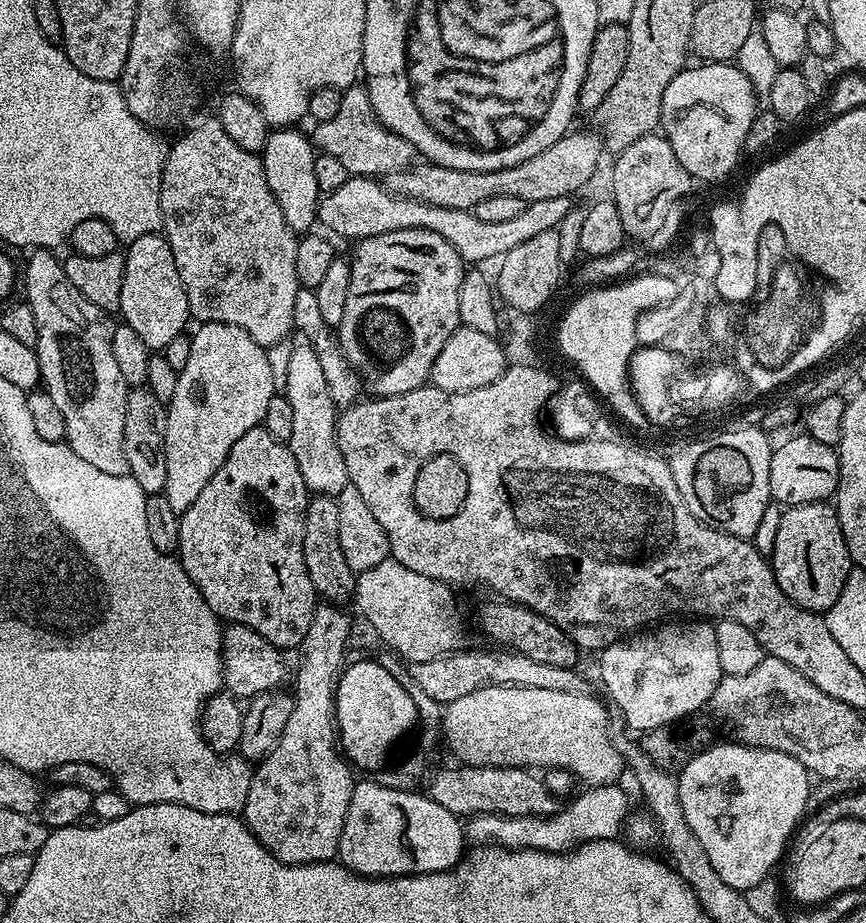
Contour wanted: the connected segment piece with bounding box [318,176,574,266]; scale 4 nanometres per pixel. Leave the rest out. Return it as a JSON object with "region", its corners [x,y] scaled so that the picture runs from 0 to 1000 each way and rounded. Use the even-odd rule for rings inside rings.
{"region":[[[403,191],[396,202],[390,202],[390,206],[373,209],[367,238],[371,244],[374,242],[380,247],[380,252],[389,251],[393,256],[410,258],[450,254],[455,249],[497,249],[501,254],[510,254],[510,258],[515,258],[515,262],[520,262],[520,267],[524,267],[524,271],[529,271],[531,278],[542,287],[554,288],[560,285],[558,282],[576,283],[603,262],[611,261],[627,250],[641,248],[662,223],[662,218],[655,212],[630,215],[626,219],[606,221],[603,232],[585,241],[552,241],[545,229],[497,223],[492,219],[457,212],[442,203],[438,194]]]}

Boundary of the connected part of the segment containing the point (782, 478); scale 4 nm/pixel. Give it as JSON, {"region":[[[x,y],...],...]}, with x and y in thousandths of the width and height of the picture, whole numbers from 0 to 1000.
{"region":[[[932,470],[915,472],[906,481],[895,482],[889,496],[891,542],[902,548],[946,546],[964,538],[970,521],[970,495],[958,481],[945,479]]]}

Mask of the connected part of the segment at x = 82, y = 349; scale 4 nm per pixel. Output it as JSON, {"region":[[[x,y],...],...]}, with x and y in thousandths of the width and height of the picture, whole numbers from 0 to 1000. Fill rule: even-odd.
{"region":[[[42,271],[36,274],[32,287],[25,290],[25,312],[32,315],[30,328],[39,336],[39,349],[44,349],[44,371],[42,387],[46,393],[46,411],[50,424],[62,431],[67,444],[72,444],[72,453],[76,457],[74,477],[80,485],[104,501],[112,509],[133,516],[147,516],[145,488],[143,486],[143,467],[145,466],[145,431],[150,417],[136,402],[136,392],[132,389],[129,378],[129,358],[132,347],[126,339],[119,338],[109,327],[99,327],[95,319],[76,301],[73,285],[65,282],[66,274],[60,271]]]}

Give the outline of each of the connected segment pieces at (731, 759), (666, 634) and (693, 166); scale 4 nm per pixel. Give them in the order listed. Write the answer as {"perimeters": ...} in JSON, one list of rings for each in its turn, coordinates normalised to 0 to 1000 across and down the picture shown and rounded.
{"perimeters":[[[[853,804],[839,805],[827,806],[823,810],[814,809],[808,813],[814,813],[814,815],[808,815],[805,819],[804,816],[796,818],[792,827],[784,833],[782,852],[791,888],[796,892],[797,899],[801,901],[803,907],[811,912],[811,918],[815,921],[816,928],[820,930],[820,937],[829,945],[829,950],[834,951],[834,956],[859,969],[864,962],[874,960],[880,953],[888,952],[890,945],[887,944],[900,934],[901,926],[905,923],[905,918],[912,914],[921,894],[930,887],[931,881],[934,879],[935,837],[932,832],[926,830],[926,826],[921,826],[921,821],[912,821],[912,817],[903,817],[898,813],[889,810],[867,810],[866,807]]],[[[767,674],[752,683],[711,694],[703,702],[696,703],[692,711],[693,737],[708,758],[707,763],[721,776],[724,788],[734,795],[756,789],[770,789],[779,785],[779,780],[806,770],[808,766],[812,768],[824,752],[834,731],[829,717],[827,681],[818,674]]],[[[811,67],[794,72],[779,82],[764,102],[762,139],[778,158],[783,176],[792,180],[805,196],[831,195],[845,186],[859,165],[859,151],[875,120],[875,105],[867,85],[853,70],[835,67]]]]}

